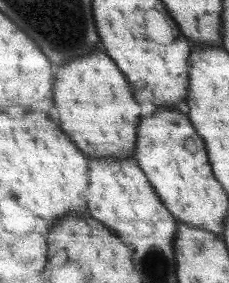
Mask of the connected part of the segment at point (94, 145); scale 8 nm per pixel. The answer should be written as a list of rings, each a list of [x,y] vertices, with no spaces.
[[[93,51],[89,55],[80,55],[67,65],[54,71],[52,83],[52,97],[54,103],[54,118],[62,133],[67,136],[77,149],[80,149],[87,157],[94,159],[110,159],[132,157],[136,146],[135,125],[139,123],[139,107],[130,92],[128,81],[115,67],[110,57],[103,55],[103,51]]]

